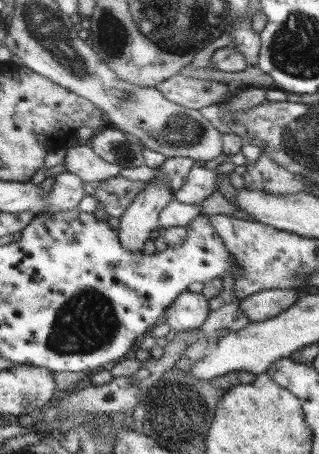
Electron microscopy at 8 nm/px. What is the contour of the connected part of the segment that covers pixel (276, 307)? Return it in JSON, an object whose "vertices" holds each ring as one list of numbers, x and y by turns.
{"vertices":[[282,288,263,290,238,300,239,309,249,320,249,323,258,323,287,311,299,298,300,289]]}

